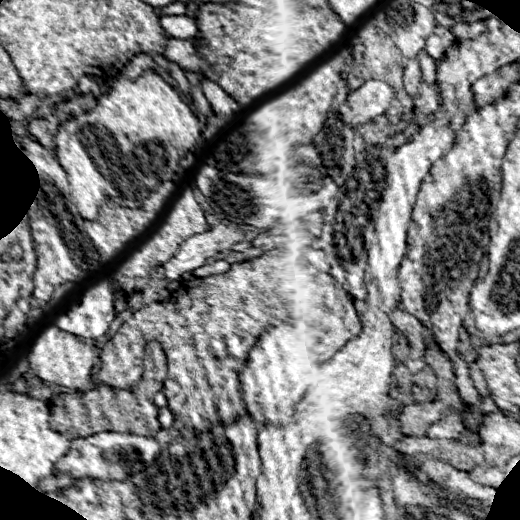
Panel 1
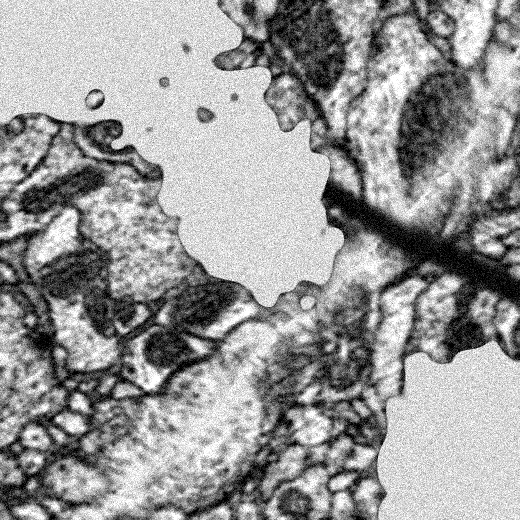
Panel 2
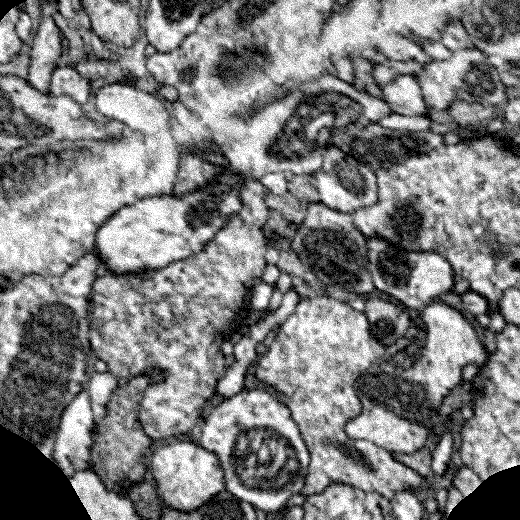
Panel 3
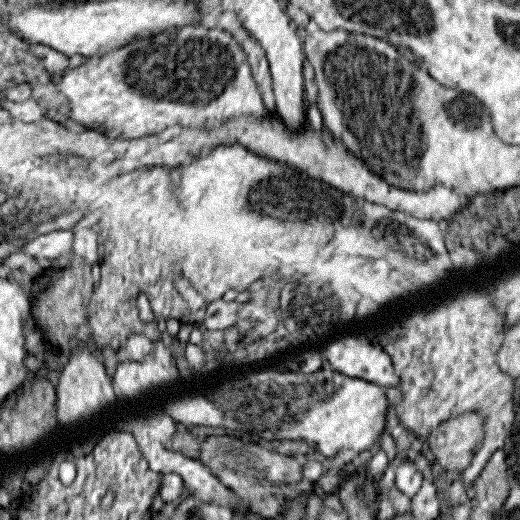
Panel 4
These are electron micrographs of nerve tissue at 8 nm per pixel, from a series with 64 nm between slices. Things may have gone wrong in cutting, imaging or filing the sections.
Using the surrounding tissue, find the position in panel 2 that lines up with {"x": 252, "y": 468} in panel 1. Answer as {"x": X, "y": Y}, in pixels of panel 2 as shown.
{"x": 355, "y": 75}

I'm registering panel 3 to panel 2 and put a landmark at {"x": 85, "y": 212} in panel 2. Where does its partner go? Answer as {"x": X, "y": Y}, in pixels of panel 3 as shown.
{"x": 345, "y": 421}

